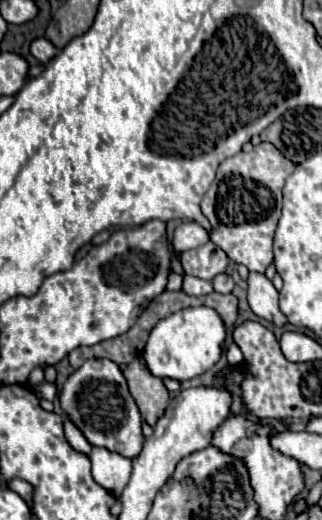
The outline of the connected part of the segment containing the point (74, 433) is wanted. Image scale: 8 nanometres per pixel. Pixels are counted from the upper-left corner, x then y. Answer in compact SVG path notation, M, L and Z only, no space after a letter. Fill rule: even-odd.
M66 416L64 418L64 432L66 432L66 440L70 442L70 446L82 454L90 454L90 442L84 438L84 434L76 428L76 424Z

